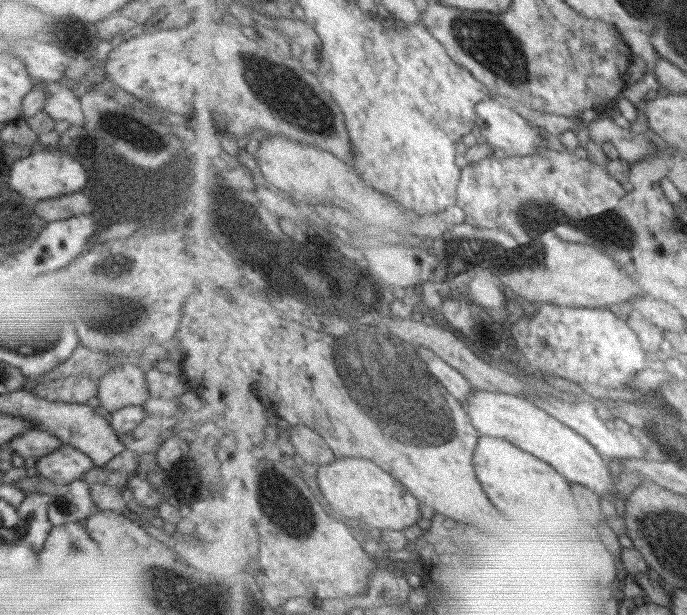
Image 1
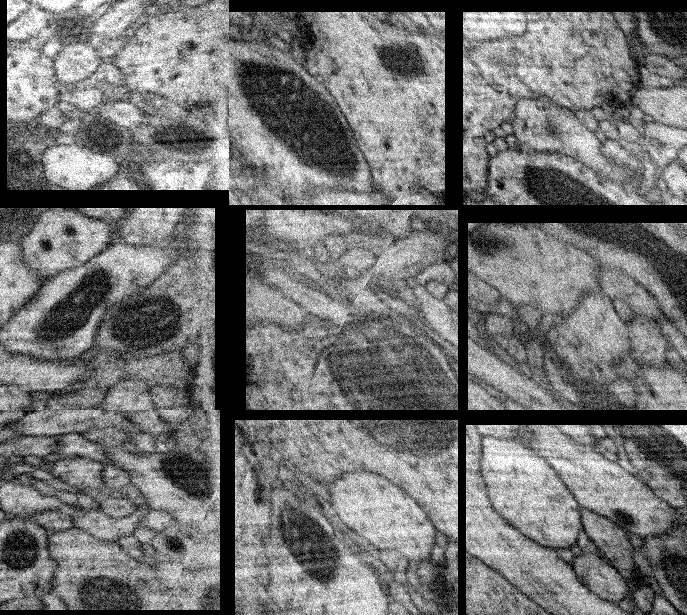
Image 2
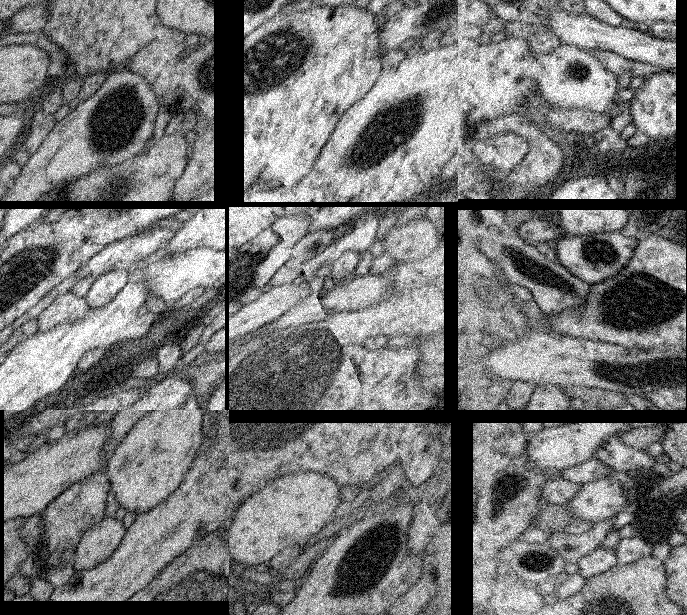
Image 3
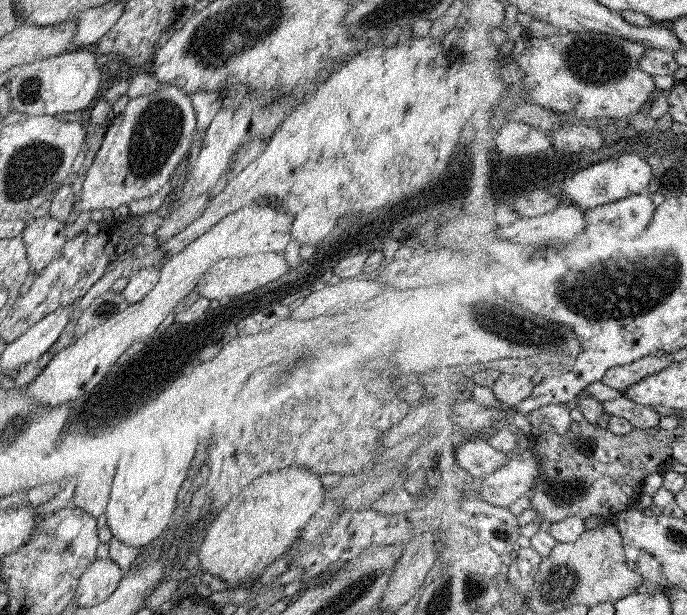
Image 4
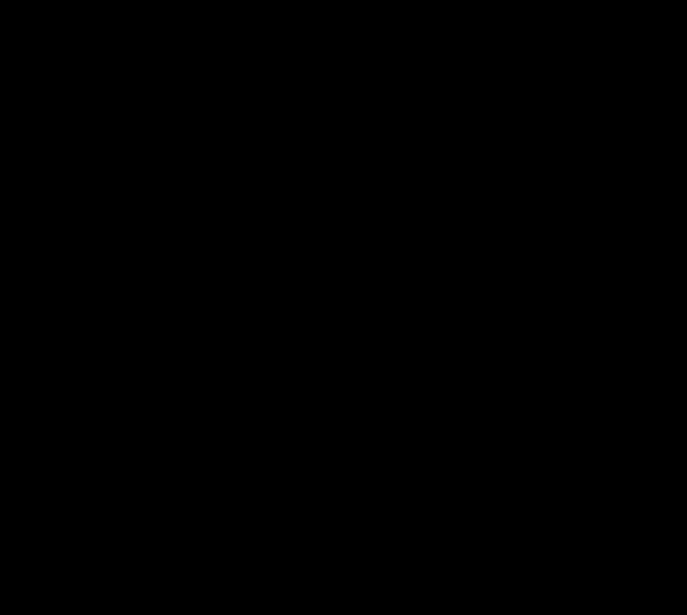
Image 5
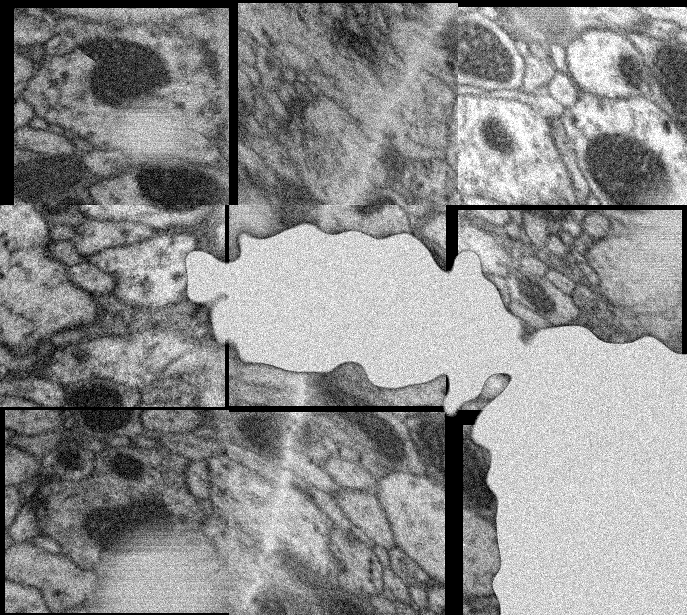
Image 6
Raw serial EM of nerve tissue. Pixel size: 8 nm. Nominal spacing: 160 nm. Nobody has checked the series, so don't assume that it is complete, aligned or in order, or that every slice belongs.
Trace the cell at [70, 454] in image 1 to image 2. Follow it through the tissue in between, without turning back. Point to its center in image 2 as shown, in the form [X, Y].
[80, 472]

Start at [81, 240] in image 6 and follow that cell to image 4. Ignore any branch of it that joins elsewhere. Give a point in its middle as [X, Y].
[563, 223]

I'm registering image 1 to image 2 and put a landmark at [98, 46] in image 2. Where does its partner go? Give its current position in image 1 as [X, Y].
[88, 56]

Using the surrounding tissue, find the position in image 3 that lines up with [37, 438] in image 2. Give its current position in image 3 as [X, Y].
[672, 453]

